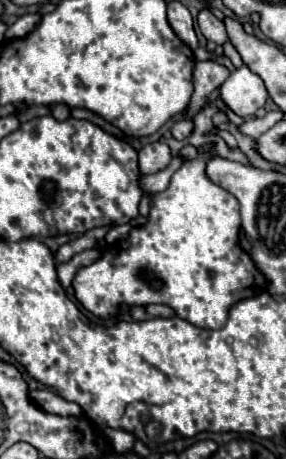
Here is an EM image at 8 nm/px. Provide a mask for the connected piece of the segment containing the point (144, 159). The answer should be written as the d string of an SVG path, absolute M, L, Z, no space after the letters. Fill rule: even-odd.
M163 142L147 144L145 148L139 150L139 170L143 174L155 174L155 172L167 168L171 158L173 156L171 156L171 150L167 144L163 144Z

